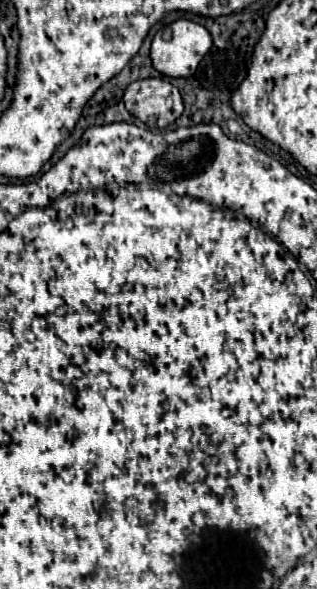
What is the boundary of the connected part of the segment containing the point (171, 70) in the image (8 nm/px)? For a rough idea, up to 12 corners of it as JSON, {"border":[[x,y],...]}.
{"border":[[189,19],[151,43],[153,67],[191,77],[213,47],[211,33]]}

